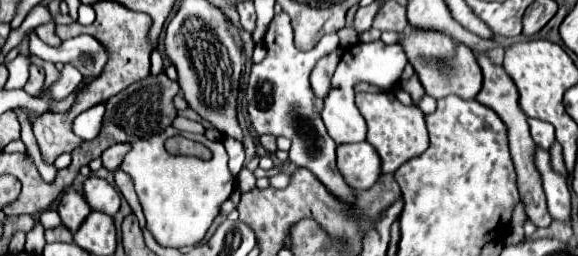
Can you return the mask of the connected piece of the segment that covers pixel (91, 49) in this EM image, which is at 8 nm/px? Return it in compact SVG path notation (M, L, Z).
M30 32L30 54L48 60L52 64L74 64L84 78L96 78L100 76L104 64L108 62L106 50L96 42L96 38L82 34L70 40L64 40L60 46L48 46L44 44L36 32Z

